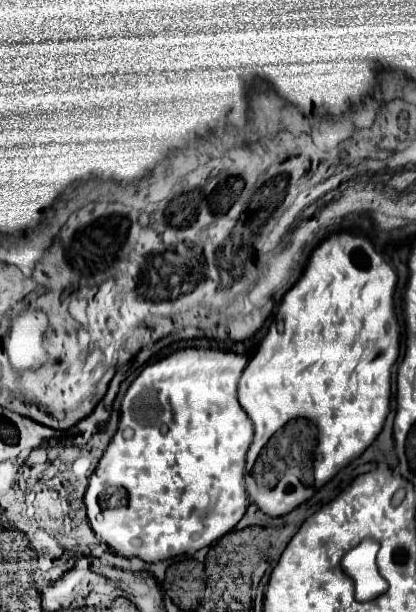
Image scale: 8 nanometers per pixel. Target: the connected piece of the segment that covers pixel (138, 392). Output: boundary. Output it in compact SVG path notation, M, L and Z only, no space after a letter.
M179 349L175 353L171 353L169 357L163 357L151 365L147 365L137 377L135 381L129 385L123 403L121 403L121 421L119 421L119 429L115 433L115 437L111 439L107 451L103 453L95 473L89 479L89 487L85 493L85 505L87 505L87 517L89 523L95 531L95 535L105 541L115 553L123 555L123 557L141 557L143 561L161 561L161 559L169 559L169 557L177 557L177 555L193 555L195 551L211 545L213 541L217 541L219 537L227 535L245 515L247 505L249 505L249 497L245 491L245 455L253 443L253 425L251 419L247 417L247 413L243 411L243 407L237 401L237 381L243 373L247 365L247 357L243 353L235 353L235 351L225 351L225 349Z

